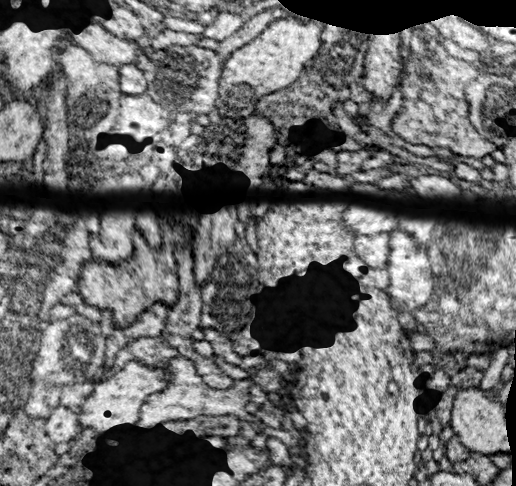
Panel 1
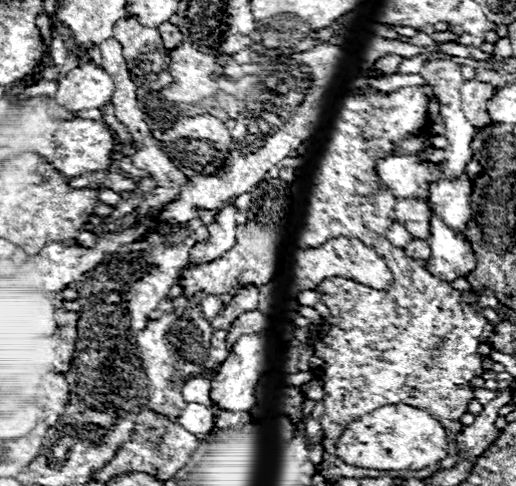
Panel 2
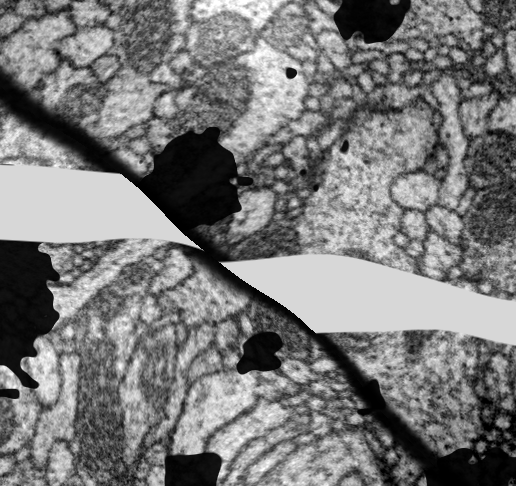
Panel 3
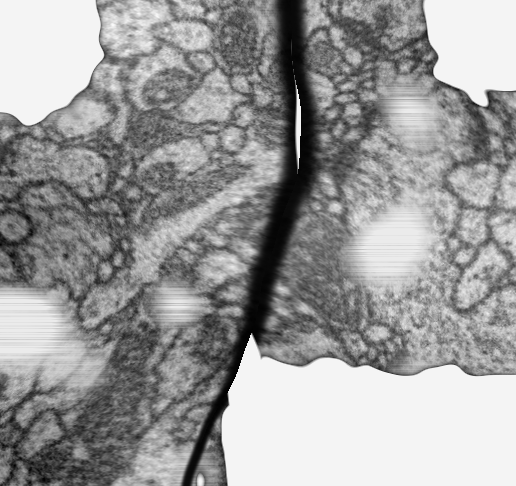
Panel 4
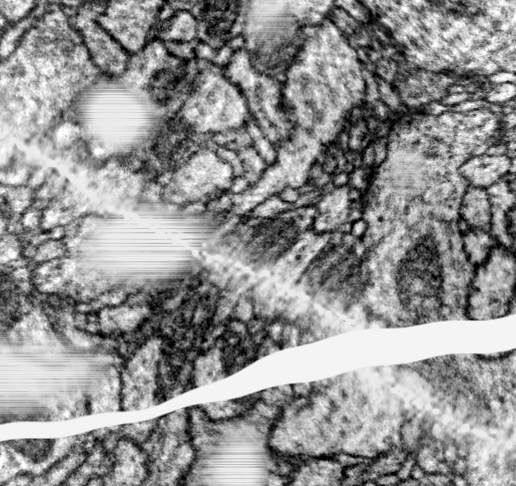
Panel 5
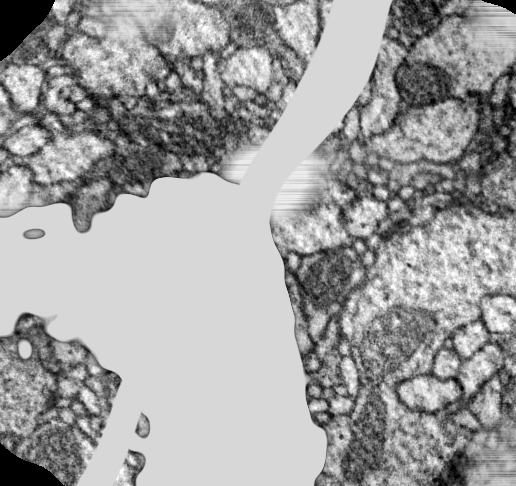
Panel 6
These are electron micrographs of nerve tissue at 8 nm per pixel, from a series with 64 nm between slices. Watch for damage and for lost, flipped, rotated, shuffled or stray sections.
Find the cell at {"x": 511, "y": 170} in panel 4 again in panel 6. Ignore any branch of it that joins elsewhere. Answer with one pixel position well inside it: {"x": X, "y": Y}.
{"x": 473, "y": 374}

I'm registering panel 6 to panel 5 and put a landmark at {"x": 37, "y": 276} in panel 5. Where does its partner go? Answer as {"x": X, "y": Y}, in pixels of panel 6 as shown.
{"x": 66, "y": 41}

